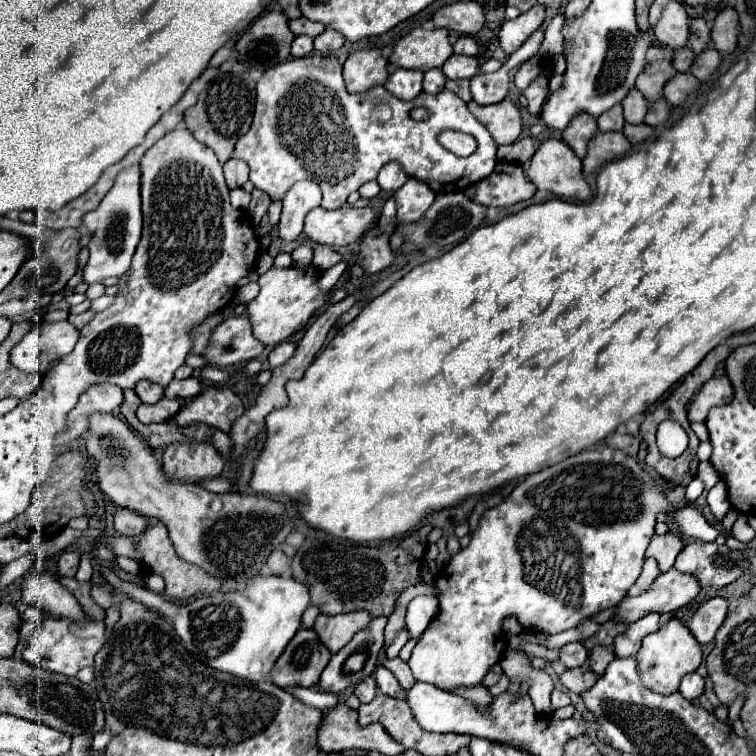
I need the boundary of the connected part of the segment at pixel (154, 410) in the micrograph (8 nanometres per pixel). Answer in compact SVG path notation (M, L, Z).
M164 397L154 405L142 403L136 411L136 417L140 419L140 423L162 423L162 421L168 421L168 417L172 419L180 407L182 407L180 399L166 399Z

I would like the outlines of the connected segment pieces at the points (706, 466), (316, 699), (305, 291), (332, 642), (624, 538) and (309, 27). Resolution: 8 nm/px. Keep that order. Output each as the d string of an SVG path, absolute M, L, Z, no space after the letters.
M700 463L700 465L698 465L698 475L696 475L696 477L704 483L704 489L706 489L706 491L712 489L712 487L720 481L720 477L718 477L716 469L712 467L712 463Z
M294 687L290 691L298 701L310 705L310 707L318 707L322 711L328 711L330 707L334 707L340 699L338 695L332 693L324 693L324 691L316 691L316 689L302 689L302 687Z
M290 265L286 269L272 267L264 275L260 275L258 279L260 293L254 301L248 303L248 317L252 323L254 337L264 345L274 347L284 339L288 339L290 335L294 335L296 331L300 331L314 315L314 311L328 303L328 293L322 293L318 285L320 275L322 271L316 269L314 265L306 265L306 267Z
M364 611L346 615L318 615L314 631L332 653L338 653L360 629L366 629L368 625L370 625L370 615Z
M606 447L604 451L582 451L574 457L568 457L556 465L550 465L538 473L528 475L522 483L516 485L516 489L510 493L510 497L484 513L484 517L480 519L478 529L472 533L472 541L466 549L460 549L442 570L442 574L436 578L434 585L438 587L440 595L440 611L438 615L432 619L432 623L428 625L428 629L422 633L420 641L416 643L416 647L412 649L412 657L408 661L414 677L418 681L424 683L432 683L444 691L456 689L456 687L470 687L470 685L480 685L482 677L486 675L486 671L498 663L506 651L506 637L502 629L502 621L506 617L516 617L520 621L520 625L524 625L524 629L532 629L532 631L544 631L544 633L560 633L566 629L576 627L582 619L590 619L594 613L602 611L602 609L610 609L616 607L628 593L628 589L636 583L636 579L642 573L642 563L644 563L644 551L654 535L654 523L656 523L656 513L664 511L664 509L674 509L684 505L684 487L674 487L670 485L668 491L662 491L660 487L654 485L654 479L638 465L636 459L624 455L618 449Z
M300 17L300 19L294 19L290 21L290 29L294 35L308 35L308 37L318 37L326 27L322 23L316 23L316 21L310 21L306 17Z

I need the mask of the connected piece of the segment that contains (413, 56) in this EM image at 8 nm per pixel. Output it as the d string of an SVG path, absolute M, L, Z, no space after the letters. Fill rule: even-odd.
M418 27L396 43L390 63L404 69L428 71L432 67L442 67L450 55L452 45L448 41L448 29L426 31Z

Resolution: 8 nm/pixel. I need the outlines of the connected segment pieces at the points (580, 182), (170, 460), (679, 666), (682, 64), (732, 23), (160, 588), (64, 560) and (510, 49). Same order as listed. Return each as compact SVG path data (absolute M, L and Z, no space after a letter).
M548 139L540 145L532 157L528 177L538 189L546 189L560 197L588 199L592 195L582 177L582 161L558 139Z
M170 443L162 453L162 465L166 475L190 483L218 477L224 469L224 463L226 461L216 451L216 447L212 447L212 443Z
M672 619L666 627L658 629L656 633L650 633L644 637L640 651L636 653L638 661L638 673L642 683L660 695L670 695L678 691L680 679L688 673L694 673L702 661L702 649L700 643L694 639L694 635L688 631L686 625L682 625L678 619Z
M684 47L684 49L676 51L674 53L674 67L676 67L676 71L680 71L680 73L690 71L694 57L696 57L696 53L692 53L690 47Z
M722 9L712 27L712 43L724 55L732 55L738 47L738 15L734 9Z
M149 573L147 574L145 581L146 581L146 587L151 591L157 594L161 594L164 592L165 582L161 576L154 573Z
M64 551L58 559L58 575L60 577L74 577L78 569L80 555L76 551Z
M534 5L530 11L518 15L516 19L504 21L502 29L500 29L500 47L510 55L514 53L536 29L540 29L540 25L544 23L544 7L542 5Z

